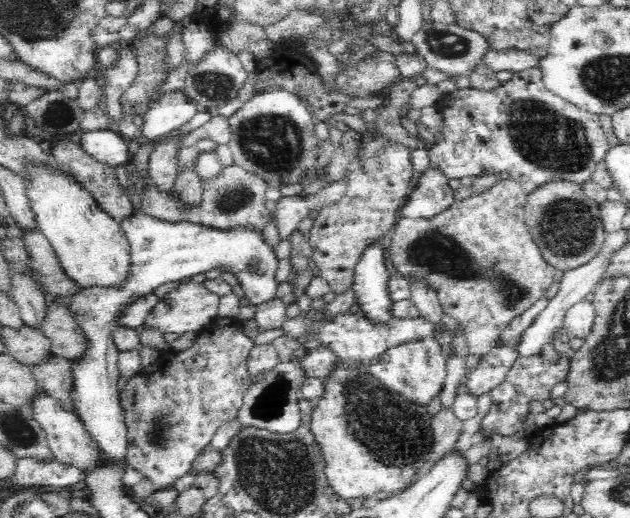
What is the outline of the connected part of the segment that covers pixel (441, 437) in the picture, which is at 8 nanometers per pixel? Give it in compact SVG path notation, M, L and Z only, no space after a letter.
M442 409L432 417L431 428L433 431L433 446L427 455L428 460L412 476L410 487L416 485L418 480L428 477L432 470L441 461L444 461L444 458L453 454L455 444L458 442L458 437L462 434L464 426L462 426L462 422L456 419L453 409Z

